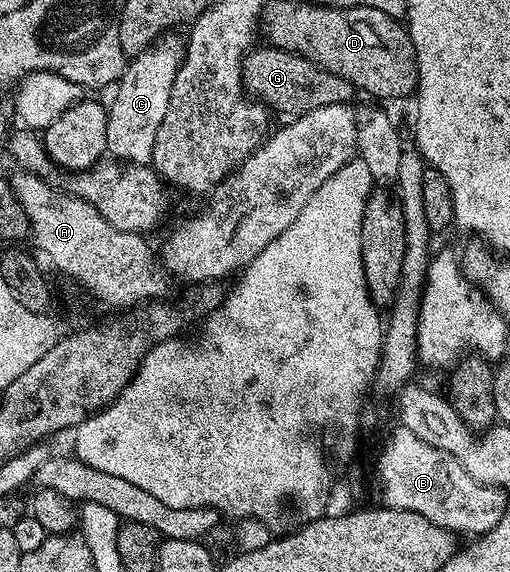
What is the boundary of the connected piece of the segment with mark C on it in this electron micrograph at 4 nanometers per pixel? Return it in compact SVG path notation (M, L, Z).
M165 34L144 52L127 61L124 73L115 85L116 97L107 105L106 142L108 152L120 162L148 162L152 159L158 126L166 118L170 90L184 60L186 40L180 34Z

